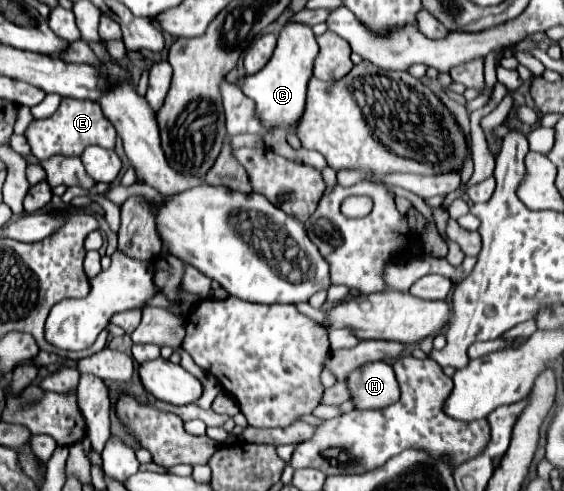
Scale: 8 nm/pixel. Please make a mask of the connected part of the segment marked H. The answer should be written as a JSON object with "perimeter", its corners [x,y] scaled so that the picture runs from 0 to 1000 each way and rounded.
{"perimeter":[[[658,737],[629,754],[615,782],[622,786],[633,831],[683,831],[707,815],[707,782],[686,737]]]}

